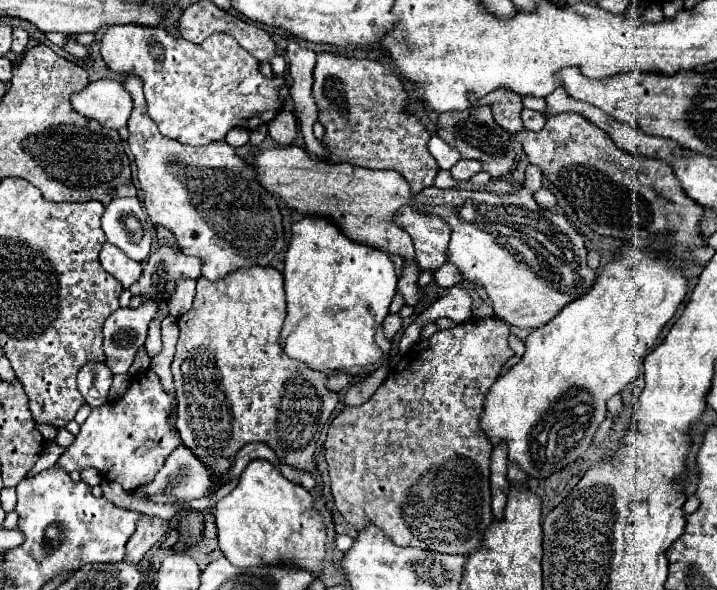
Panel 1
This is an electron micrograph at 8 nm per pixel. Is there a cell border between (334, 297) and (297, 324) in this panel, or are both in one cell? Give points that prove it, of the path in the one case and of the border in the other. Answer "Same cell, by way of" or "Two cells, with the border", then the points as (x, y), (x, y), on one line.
Same cell, by way of (328, 304), (313, 313)

